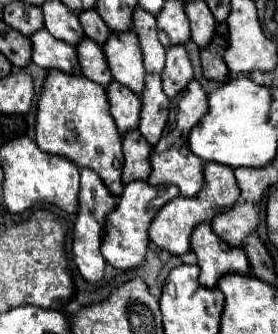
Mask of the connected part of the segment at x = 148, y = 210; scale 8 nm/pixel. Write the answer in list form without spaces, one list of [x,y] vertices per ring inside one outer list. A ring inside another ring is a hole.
[[[146,181],[126,183],[122,195],[118,197],[118,205],[114,207],[112,213],[106,215],[106,221],[104,221],[104,239],[102,239],[102,245],[100,245],[104,259],[112,267],[122,269],[122,271],[138,267],[146,257],[148,227],[150,227],[154,215],[160,211],[162,205],[166,205],[170,199],[174,199],[178,195],[180,193],[178,193],[176,185],[154,187],[154,185],[148,185]]]

